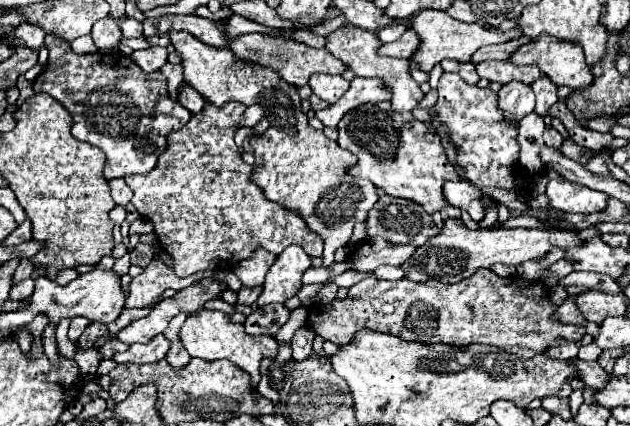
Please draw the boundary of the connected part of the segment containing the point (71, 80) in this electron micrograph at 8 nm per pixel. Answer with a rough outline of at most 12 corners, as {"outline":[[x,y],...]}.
{"outline":[[47,34],[34,79],[106,153],[104,177],[154,169],[190,111],[162,71],[76,55]]}

